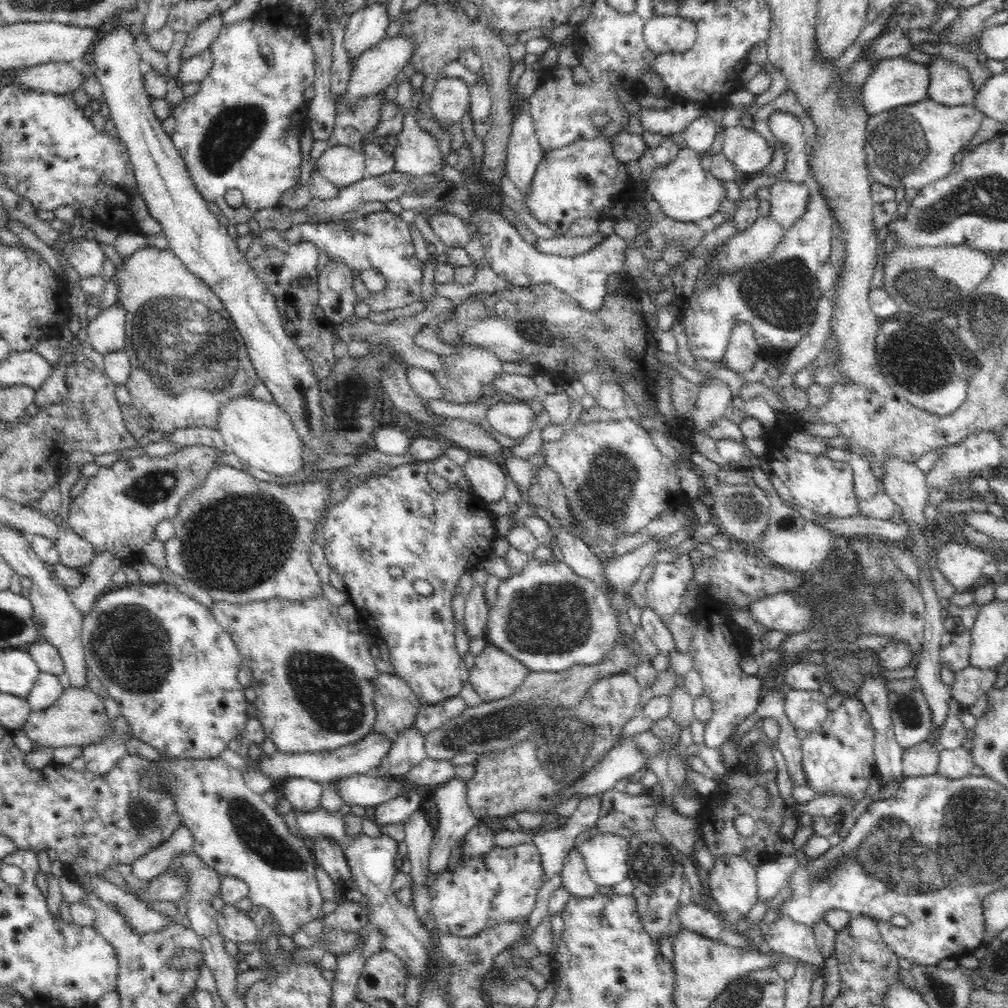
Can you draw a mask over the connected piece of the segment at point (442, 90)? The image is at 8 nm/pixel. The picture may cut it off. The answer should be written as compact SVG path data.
M442 76L429 96L428 105L441 126L454 126L466 114L469 86L460 78Z

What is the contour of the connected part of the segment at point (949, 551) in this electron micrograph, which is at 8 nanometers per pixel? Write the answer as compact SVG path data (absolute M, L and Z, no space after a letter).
M952 540L945 543L942 548L935 550L936 565L942 571L945 579L956 589L956 593L970 592L973 587L980 585L984 579L982 567L991 562L991 555L988 550L971 548L970 545Z

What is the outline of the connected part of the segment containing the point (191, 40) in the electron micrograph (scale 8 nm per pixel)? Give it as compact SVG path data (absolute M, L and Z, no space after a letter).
M217 13L204 20L197 28L188 33L186 44L182 48L181 61L189 60L209 49L223 28L222 14Z

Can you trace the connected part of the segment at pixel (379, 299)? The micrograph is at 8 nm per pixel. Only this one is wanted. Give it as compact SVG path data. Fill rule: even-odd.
M390 211L373 212L365 214L363 218L355 218L348 221L335 221L330 225L324 222L310 223L308 220L294 219L285 227L279 227L281 237L290 244L298 244L298 242L314 243L319 252L324 251L328 255L329 260L341 260L352 271L356 271L356 277L352 280L354 292L356 293L357 302L364 302L370 305L370 310L374 312L386 312L393 308L404 307L412 302L421 300L421 286L423 277L423 263L418 260L416 251L414 251L414 243L410 235L410 226L400 218L400 215L394 214ZM368 269L378 270L386 279L385 288L380 292L371 292L358 274L362 270Z

